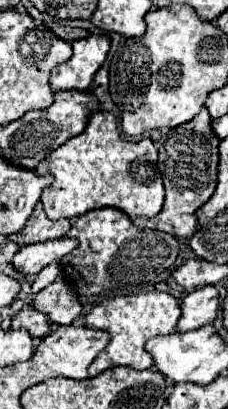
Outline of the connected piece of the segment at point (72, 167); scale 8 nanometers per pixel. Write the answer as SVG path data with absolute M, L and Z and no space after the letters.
M108 110L94 112L82 134L74 136L72 140L68 140L66 144L62 144L54 152L50 152L36 168L38 174L54 174L54 182L40 196L46 216L50 220L60 220L60 218L72 220L90 210L104 208L104 206L120 208L128 216L148 216L148 218L156 216L164 204L164 186L160 180L156 160L158 160L158 150L156 150L152 138L144 138L140 142L124 140L120 136L116 116L112 112L108 112Z

